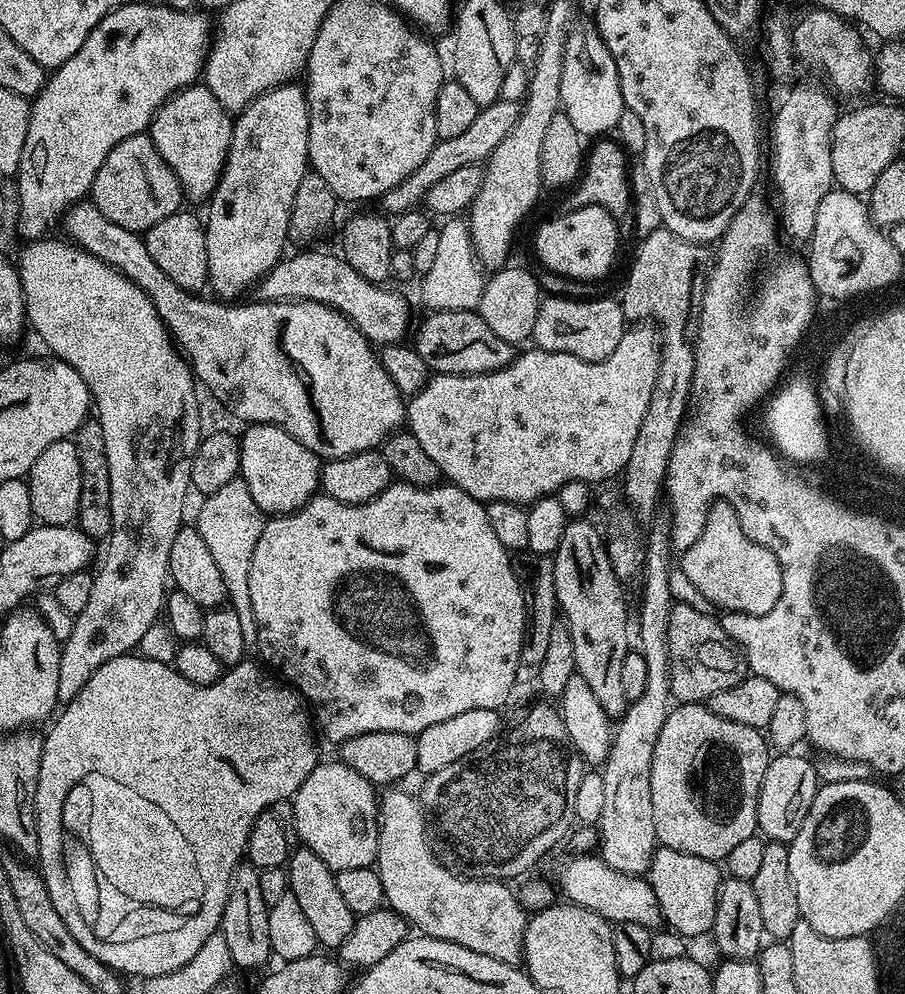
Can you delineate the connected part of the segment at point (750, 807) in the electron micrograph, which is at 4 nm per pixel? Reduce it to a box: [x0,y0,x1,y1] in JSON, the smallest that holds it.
[650,703,770,862]

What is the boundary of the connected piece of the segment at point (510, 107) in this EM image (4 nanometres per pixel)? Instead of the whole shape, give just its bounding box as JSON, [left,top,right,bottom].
[382,99,520,217]

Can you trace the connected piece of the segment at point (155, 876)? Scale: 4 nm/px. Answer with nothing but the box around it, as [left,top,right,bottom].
[36,654,318,978]

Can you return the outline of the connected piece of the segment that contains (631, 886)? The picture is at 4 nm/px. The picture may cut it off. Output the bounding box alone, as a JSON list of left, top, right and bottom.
[560,854,662,930]

